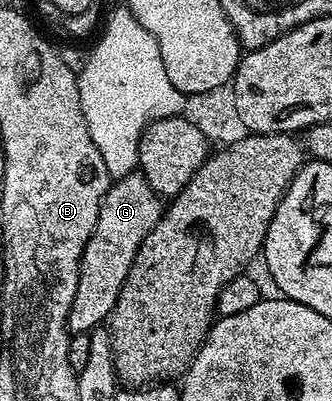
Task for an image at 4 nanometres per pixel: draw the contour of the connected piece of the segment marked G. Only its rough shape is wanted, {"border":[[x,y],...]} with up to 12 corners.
{"border":[[110,182],[83,249],[70,332],[108,320],[162,196]]}

